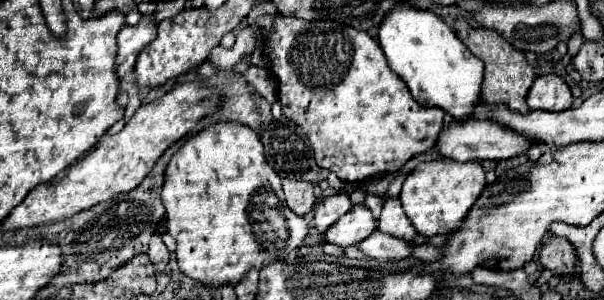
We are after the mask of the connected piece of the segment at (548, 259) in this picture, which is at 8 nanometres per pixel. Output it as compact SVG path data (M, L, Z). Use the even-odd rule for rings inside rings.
M549 236L543 242L543 248L539 252L539 260L543 268L551 270L557 276L575 278L575 266L577 266L577 254L569 240Z

